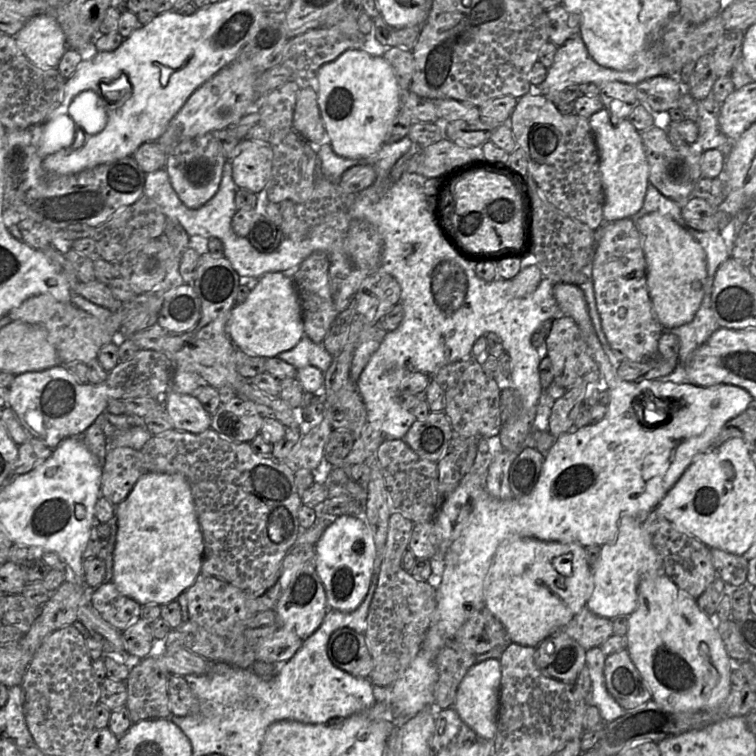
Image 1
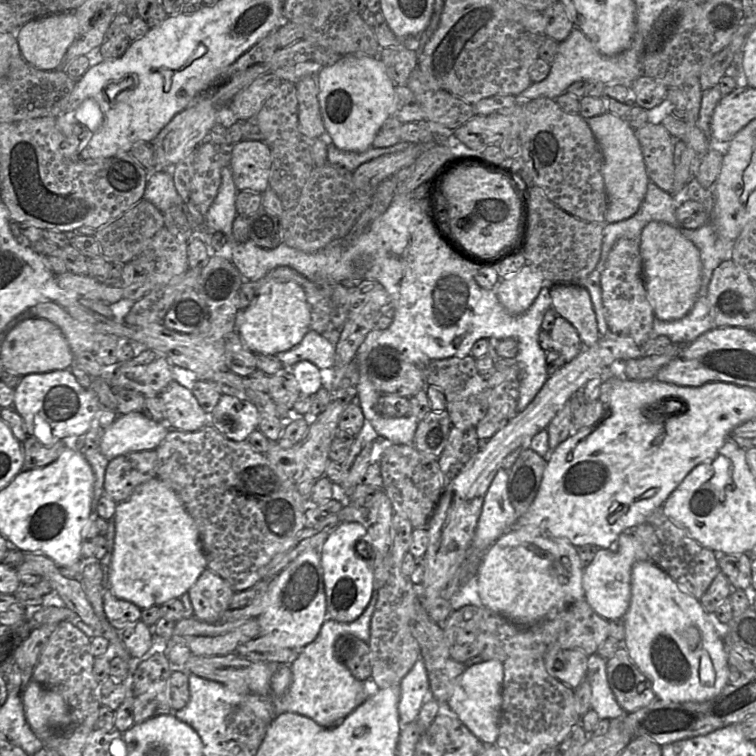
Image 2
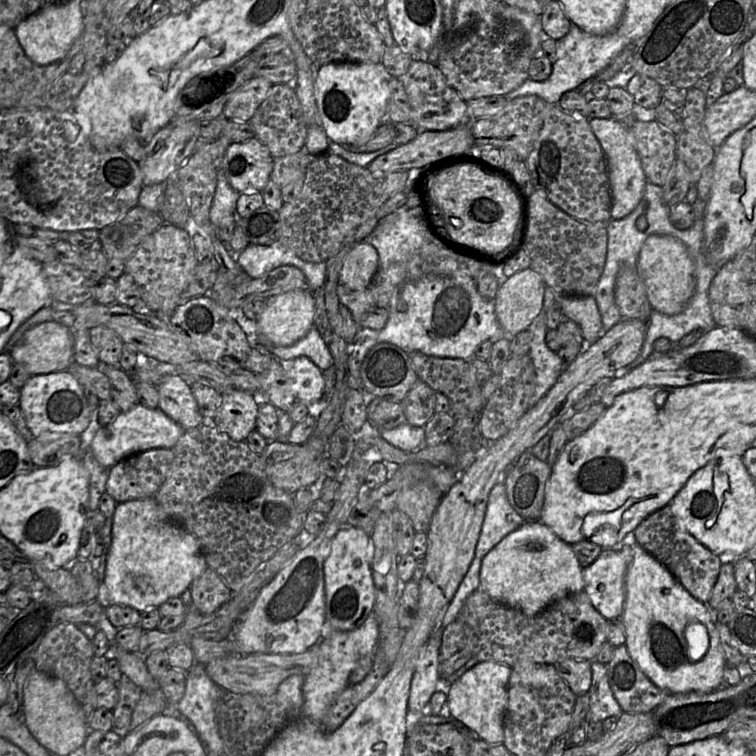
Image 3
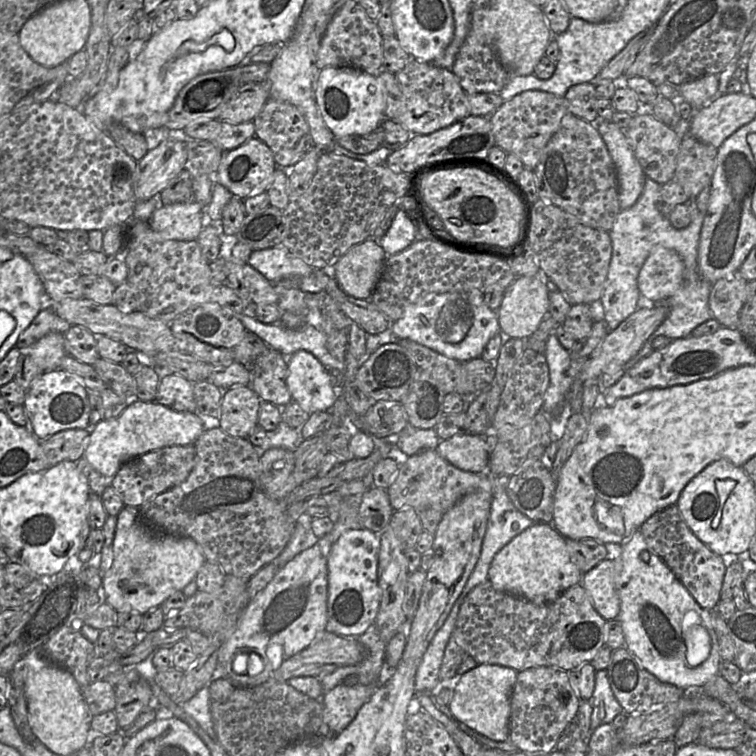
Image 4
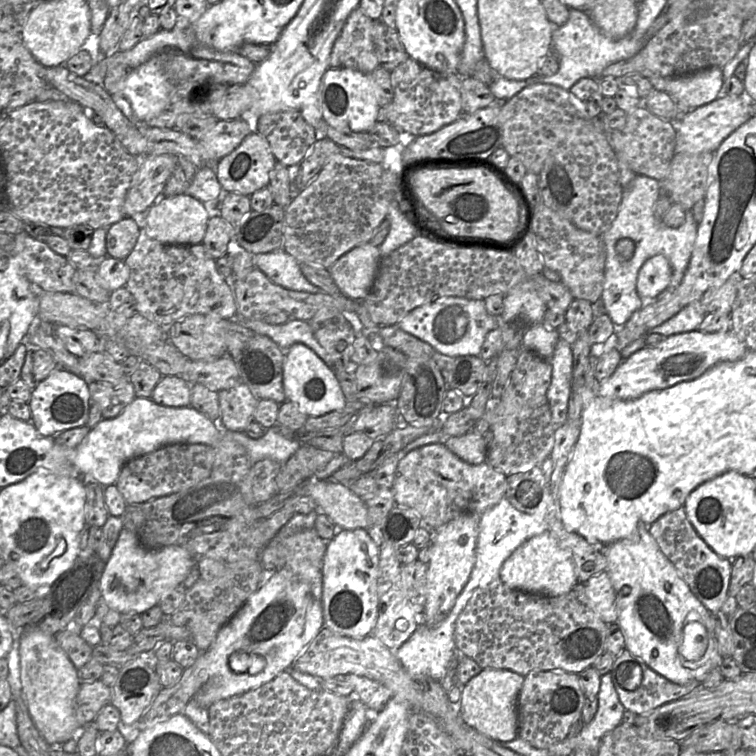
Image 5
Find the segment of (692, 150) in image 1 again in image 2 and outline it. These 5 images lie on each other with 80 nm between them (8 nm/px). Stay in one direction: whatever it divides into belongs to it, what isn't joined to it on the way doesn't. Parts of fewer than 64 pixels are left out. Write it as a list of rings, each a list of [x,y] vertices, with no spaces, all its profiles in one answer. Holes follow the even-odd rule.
[[[647,123],[635,130],[649,180],[664,192],[673,194],[674,139],[661,124]]]

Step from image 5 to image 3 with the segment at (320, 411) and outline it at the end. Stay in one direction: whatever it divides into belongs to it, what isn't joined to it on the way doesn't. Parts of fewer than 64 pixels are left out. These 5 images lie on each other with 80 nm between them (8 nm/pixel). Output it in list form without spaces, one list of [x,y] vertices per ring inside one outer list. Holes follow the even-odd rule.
[[[297,357],[289,364],[289,370],[297,400],[313,405],[322,398],[325,389],[323,371],[308,357]]]

